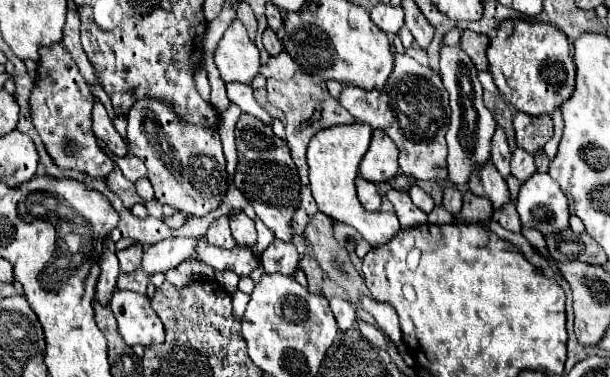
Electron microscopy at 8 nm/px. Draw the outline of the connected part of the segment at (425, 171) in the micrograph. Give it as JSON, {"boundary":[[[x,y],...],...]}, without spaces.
{"boundary":[[[395,55],[393,63],[393,73],[389,83],[377,91],[367,91],[361,87],[345,85],[337,101],[357,119],[365,121],[371,125],[371,129],[381,129],[385,131],[397,145],[399,149],[399,167],[405,175],[413,175],[415,179],[447,179],[447,143],[445,143],[445,133],[447,133],[447,91],[441,83],[439,73],[435,73],[431,67],[419,65],[413,57],[409,55]]]}

